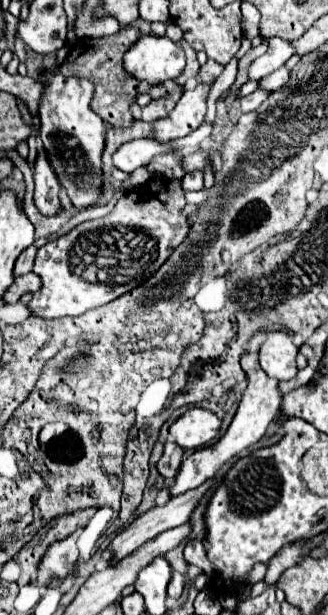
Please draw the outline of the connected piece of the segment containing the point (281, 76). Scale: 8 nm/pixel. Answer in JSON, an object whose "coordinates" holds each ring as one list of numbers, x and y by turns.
{"coordinates":[[279,68,279,70,275,70,273,74,269,74,269,76,265,76,263,80,261,80,261,88,265,88,265,90,279,90,279,88,283,88,285,84,287,84,287,80,289,80,289,76,291,76,291,70,287,70,287,68]]}

